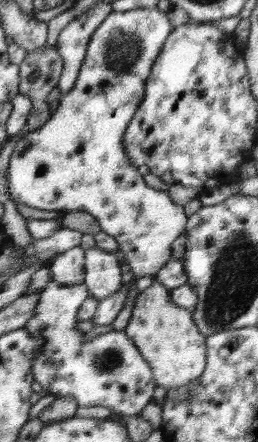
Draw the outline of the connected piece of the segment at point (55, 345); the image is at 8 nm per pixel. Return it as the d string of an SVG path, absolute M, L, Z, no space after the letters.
M50 280L47 285L39 291L40 301L35 309L33 318L24 326L27 332L35 337L44 340L39 355L32 362L32 373L36 376L42 390L47 390L57 397L74 396L78 407L102 406L112 409L118 414L119 419L129 416L137 416L143 412L143 408L151 403L153 390L155 390L155 380L153 369L149 361L139 352L138 345L123 331L109 331L94 337L91 341L83 341L84 334L75 329L78 320L78 312L82 304L90 296L89 289L85 283L75 284L75 286L59 286L54 280Z

